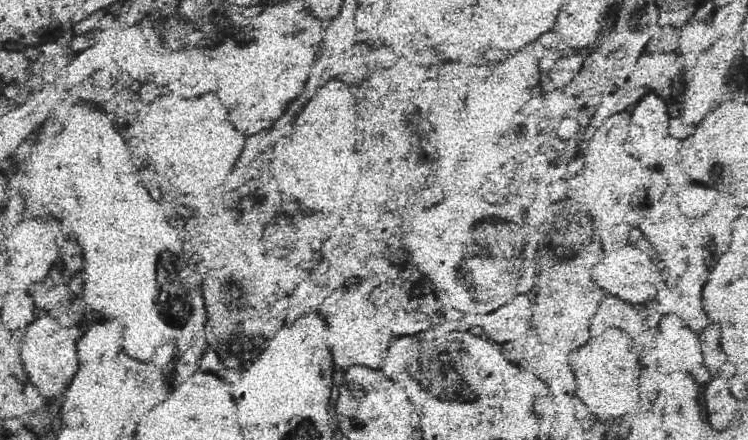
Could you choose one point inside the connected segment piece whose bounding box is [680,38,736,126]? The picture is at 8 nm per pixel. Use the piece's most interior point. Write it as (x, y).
(702, 90)

